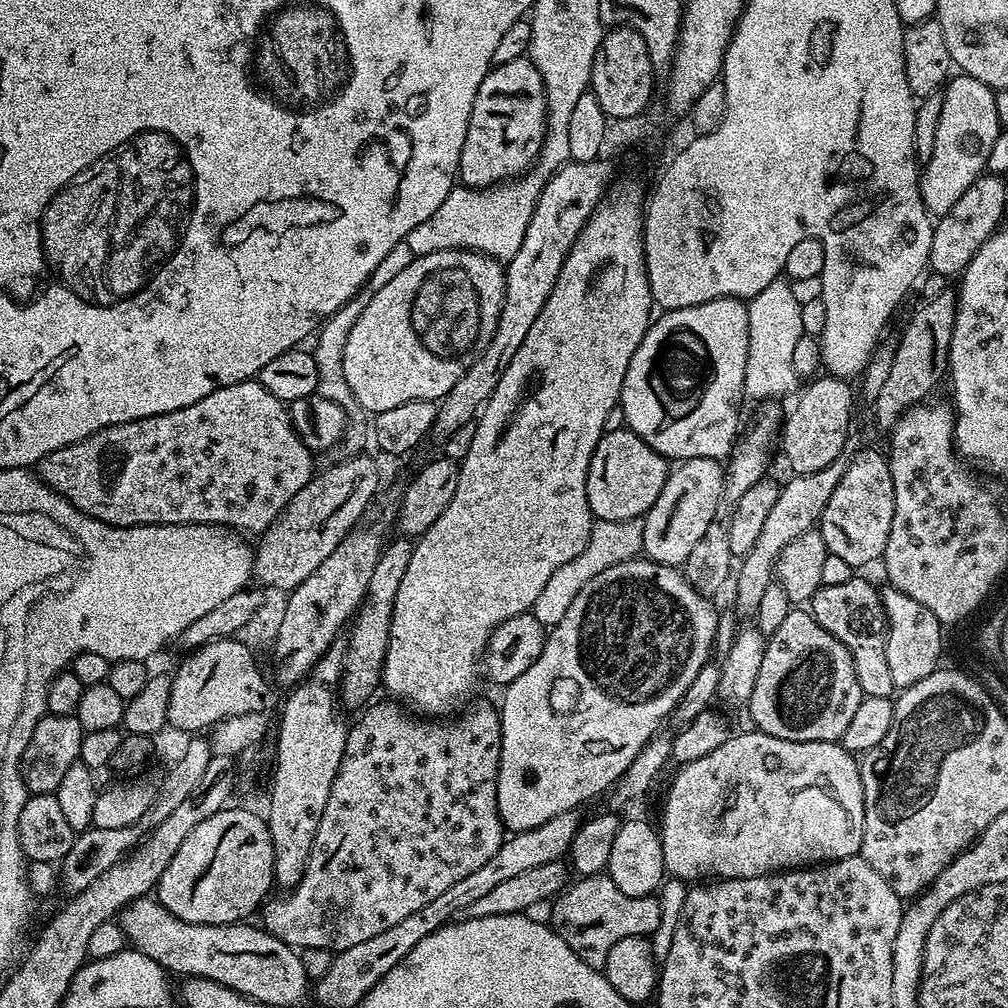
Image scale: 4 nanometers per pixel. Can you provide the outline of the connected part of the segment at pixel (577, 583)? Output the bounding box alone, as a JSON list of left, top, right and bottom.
[530,519,643,626]

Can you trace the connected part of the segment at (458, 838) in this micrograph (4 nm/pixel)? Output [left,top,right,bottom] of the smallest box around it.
[263,700,506,954]

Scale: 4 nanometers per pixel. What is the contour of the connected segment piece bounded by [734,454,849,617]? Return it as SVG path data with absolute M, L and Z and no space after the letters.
M840 455L837 460L830 462L822 470L814 470L814 474L793 475L792 480L783 481L778 502L770 509L770 515L758 533L758 542L739 561L734 572L734 584L736 580L736 608L742 615L751 617L758 610L766 590L774 583L776 560L802 534L813 531L819 525L820 515L826 510L826 502L830 502L830 494L842 482L842 474L846 474L846 466L849 457Z

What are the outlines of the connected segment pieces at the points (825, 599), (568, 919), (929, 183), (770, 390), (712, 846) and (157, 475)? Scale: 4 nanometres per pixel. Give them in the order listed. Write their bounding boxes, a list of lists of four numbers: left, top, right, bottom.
[[810,574,894,697],[551,874,661,969],[918,72,1002,218],[746,278,805,402],[658,730,864,882],[38,379,314,534]]

